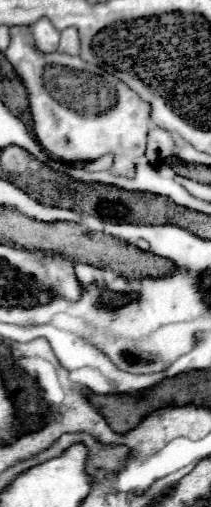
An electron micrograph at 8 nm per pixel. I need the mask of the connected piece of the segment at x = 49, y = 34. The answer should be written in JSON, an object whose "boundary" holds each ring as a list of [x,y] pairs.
{"boundary":[[[47,18],[37,20],[31,26],[31,32],[33,32],[33,38],[35,38],[35,46],[41,52],[57,52],[57,46],[59,46],[59,30]]]}

